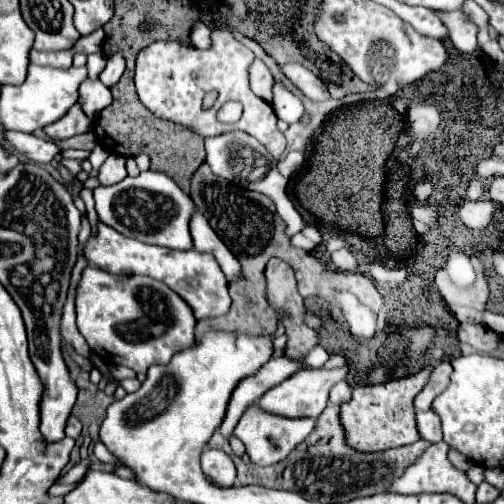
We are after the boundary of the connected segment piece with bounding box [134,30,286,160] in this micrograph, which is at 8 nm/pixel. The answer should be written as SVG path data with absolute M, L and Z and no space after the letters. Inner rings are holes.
M214 30L212 32L212 48L198 50L198 48L184 48L174 40L154 42L146 46L136 58L136 90L140 102L158 118L172 120L184 126L194 128L204 138L224 134L230 130L244 130L254 136L276 160L286 148L284 134L276 128L276 114L260 100L248 82L248 68L254 62L254 54L242 46L230 30ZM218 90L218 100L210 110L202 110L202 98L206 92ZM228 100L240 100L244 106L242 118L236 124L222 124L216 118L218 108Z

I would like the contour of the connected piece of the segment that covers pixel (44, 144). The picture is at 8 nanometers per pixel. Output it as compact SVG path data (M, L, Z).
M6 132L8 142L14 144L14 148L28 156L28 160L36 164L48 164L54 160L56 154L60 154L60 148L52 140L38 138L34 134L24 134L24 132Z

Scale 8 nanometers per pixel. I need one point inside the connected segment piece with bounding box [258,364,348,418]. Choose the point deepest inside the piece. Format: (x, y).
(306, 393)

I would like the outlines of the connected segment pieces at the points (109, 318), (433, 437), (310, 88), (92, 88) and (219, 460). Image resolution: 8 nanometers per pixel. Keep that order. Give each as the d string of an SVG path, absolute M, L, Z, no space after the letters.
M86 266L76 292L76 314L76 324L80 328L80 334L90 344L90 350L98 354L104 362L126 364L134 372L146 372L154 364L168 364L176 352L194 344L196 318L192 308L164 282L150 276L118 276L96 266Z
M432 408L424 410L422 414L416 414L416 420L418 420L418 432L424 440L428 440L428 442L440 442L442 440L440 418Z
M286 62L286 64L280 64L280 70L306 98L310 98L310 100L328 100L330 98L324 82L316 74L312 74L308 68L304 68L296 62Z
M86 78L79 87L78 102L84 113L92 120L95 120L98 114L112 103L112 100L110 89L99 80Z
M204 448L202 452L202 470L212 476L222 488L230 488L236 484L236 466L232 458L222 450Z

